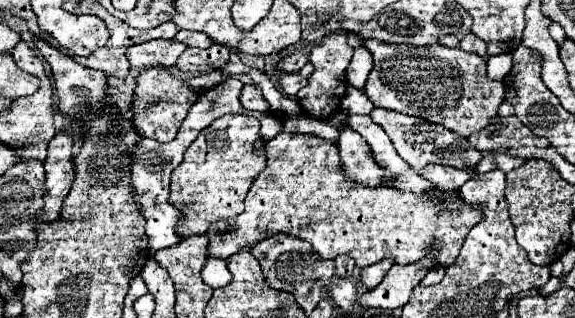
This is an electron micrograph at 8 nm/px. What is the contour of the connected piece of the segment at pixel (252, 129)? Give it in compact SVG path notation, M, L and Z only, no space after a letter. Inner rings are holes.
M226 114L204 128L190 144L184 154L184 162L172 172L170 184L170 202L184 214L180 234L192 236L206 232L212 222L242 214L246 192L256 176L266 168L266 142L258 132L260 122L256 118Z

